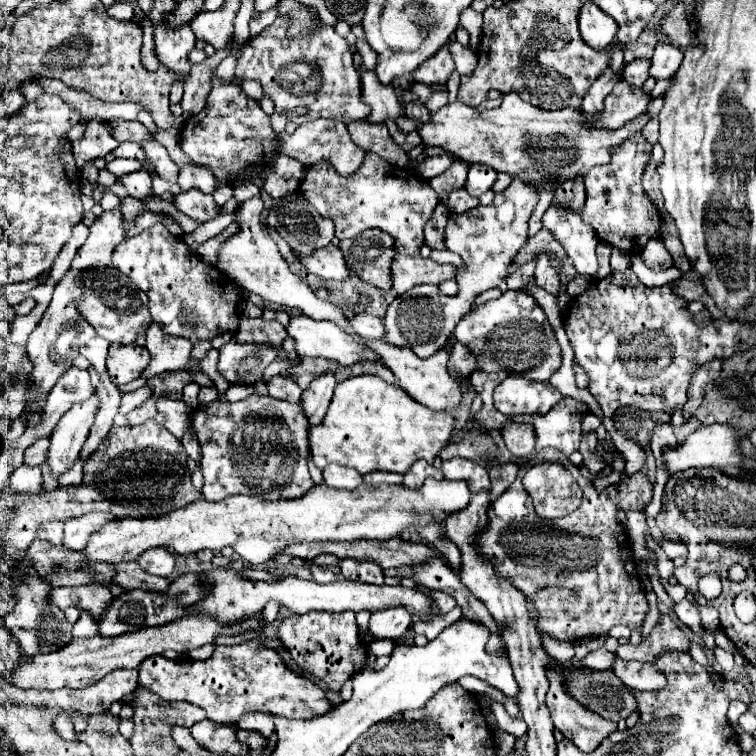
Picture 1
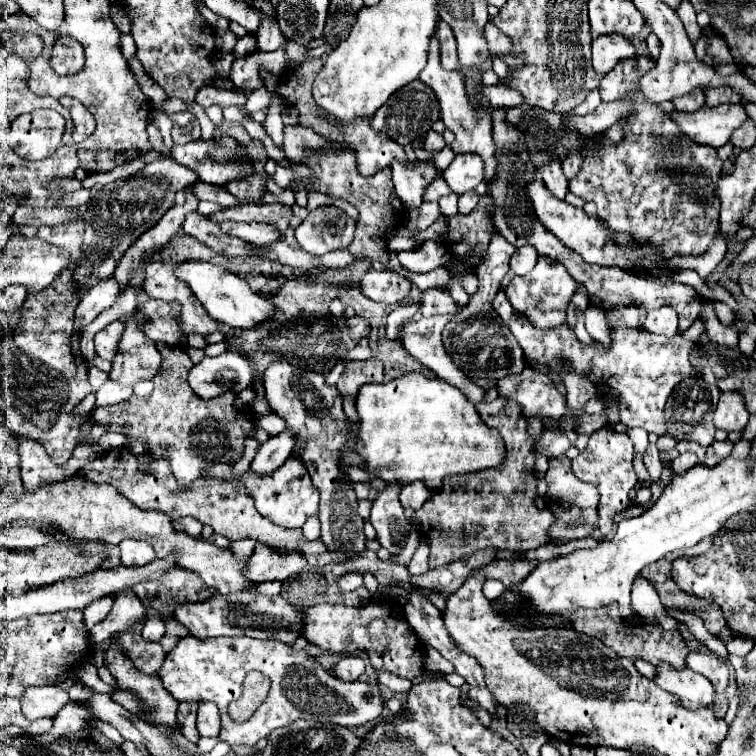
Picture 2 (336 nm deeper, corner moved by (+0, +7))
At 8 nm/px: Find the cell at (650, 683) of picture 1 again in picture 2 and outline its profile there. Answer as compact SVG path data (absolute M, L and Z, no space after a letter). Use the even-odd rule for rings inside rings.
M658 665L656 685L678 695L682 707L686 707L690 711L696 711L702 707L712 707L714 699L716 699L716 691L714 691L712 683L704 675L694 673L690 669L674 671L674 669L668 669L666 665Z

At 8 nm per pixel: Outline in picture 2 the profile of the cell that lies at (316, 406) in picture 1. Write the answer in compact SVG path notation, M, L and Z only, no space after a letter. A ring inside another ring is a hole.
M284 431L276 437L270 437L264 445L258 447L254 461L250 463L252 473L262 475L262 477L274 473L292 455L294 441L296 439L292 437L292 433L284 433Z

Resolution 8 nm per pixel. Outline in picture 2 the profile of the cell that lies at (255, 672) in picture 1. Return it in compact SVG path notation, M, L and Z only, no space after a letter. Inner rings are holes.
M194 635L182 637L176 647L166 655L164 665L160 667L158 677L164 683L164 689L176 701L214 701L222 715L220 739L232 747L244 745L254 747L260 739L258 729L246 729L240 723L232 721L228 715L228 705L234 699L232 693L240 693L242 681L248 671L262 671L270 677L270 731L276 729L276 711L272 707L284 707L284 725L294 723L296 719L314 719L320 723L334 723L344 727L360 727L376 721L384 711L384 699L378 685L352 681L344 683L332 677L312 655L306 651L296 651L282 641L260 641L250 637L216 637L200 641Z

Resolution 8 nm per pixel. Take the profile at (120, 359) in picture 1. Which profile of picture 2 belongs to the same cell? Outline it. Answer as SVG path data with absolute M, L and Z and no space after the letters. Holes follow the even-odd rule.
M114 321L114 323L108 323L102 331L96 333L94 343L96 343L96 353L98 353L98 357L108 359L108 361L114 359L114 355L116 355L116 345L118 345L118 339L120 339L120 333L122 333L122 331L124 331L124 323Z

